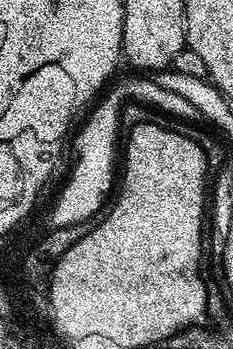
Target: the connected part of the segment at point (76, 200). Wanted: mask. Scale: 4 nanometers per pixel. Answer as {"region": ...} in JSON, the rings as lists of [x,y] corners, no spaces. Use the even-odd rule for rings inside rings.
{"region":[[[132,75],[116,85],[115,83],[103,94],[104,99],[93,109],[74,141],[76,151],[76,163],[74,169],[63,187],[52,211],[53,228],[62,226],[81,225],[89,222],[90,217],[95,218],[102,210],[103,203],[112,187],[114,179],[114,145],[118,139],[120,127],[120,111],[128,101],[153,105],[172,117],[181,117],[184,121],[201,120],[197,107],[182,96],[168,91],[166,87],[160,87],[158,83],[144,75]],[[144,77],[147,77],[144,78]],[[102,207],[102,208],[101,208]]]}

